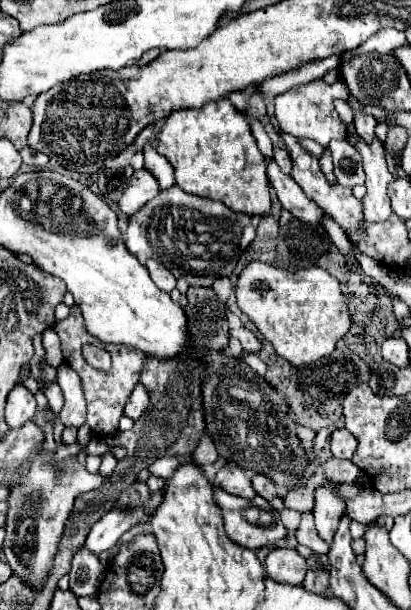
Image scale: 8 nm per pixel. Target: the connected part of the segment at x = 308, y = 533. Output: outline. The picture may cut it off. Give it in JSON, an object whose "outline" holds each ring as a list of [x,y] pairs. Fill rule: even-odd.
{"outline":[[[312,512],[302,514],[302,522],[300,528],[296,530],[296,540],[308,548],[312,548],[316,554],[328,554],[328,544],[318,536],[314,522],[312,522]]]}

